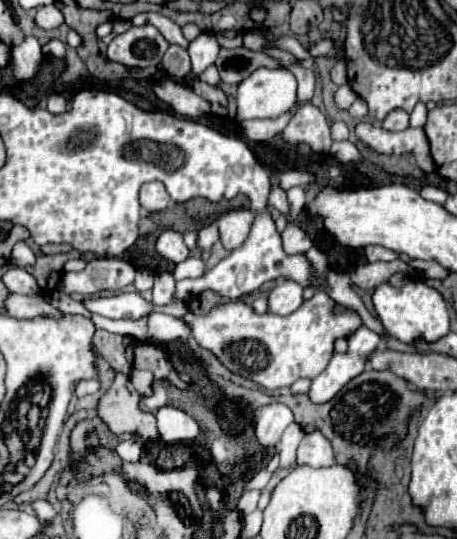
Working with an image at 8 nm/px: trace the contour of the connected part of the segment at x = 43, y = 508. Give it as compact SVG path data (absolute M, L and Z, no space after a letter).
M36 500L36 502L32 502L32 506L34 506L34 510L36 510L36 514L40 516L40 518L54 518L54 506L50 504L50 502L46 502L46 500Z

